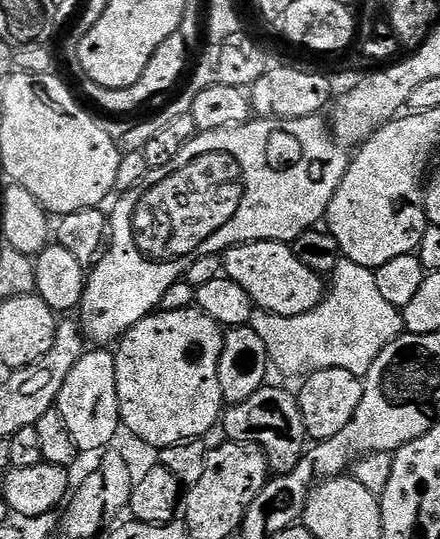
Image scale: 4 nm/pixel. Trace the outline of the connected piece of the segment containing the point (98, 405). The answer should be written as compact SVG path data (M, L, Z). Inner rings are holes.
M108 349L85 350L78 365L70 369L70 374L62 384L62 393L58 393L54 410L62 413L62 421L66 421L70 437L74 437L77 452L103 452L111 448L115 444L112 442L115 441L116 434L121 434L122 431L115 354Z

